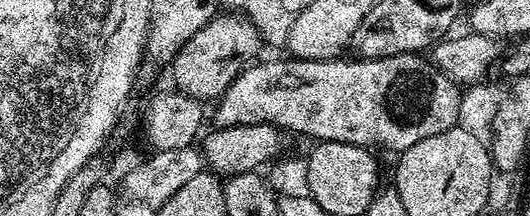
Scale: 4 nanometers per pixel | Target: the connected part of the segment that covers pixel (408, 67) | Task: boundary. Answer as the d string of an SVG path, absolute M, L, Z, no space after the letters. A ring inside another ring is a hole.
M405 52L404 54L392 54L391 56L375 56L373 58L353 58L354 60L346 61L346 58L335 58L333 60L299 60L297 58L285 58L286 60L266 60L263 64L258 64L259 62L251 63L249 66L242 69L239 72L238 77L232 81L228 86L228 90L222 96L219 96L216 101L216 107L218 109L214 112L214 122L212 122L214 128L227 128L228 126L240 126L241 124L272 124L276 128L285 130L287 133L290 132L307 132L310 136L315 136L313 139L315 141L321 142L323 140L335 140L336 142L344 142L345 144L355 144L361 148L367 146L375 146L374 144L379 144L382 148L391 148L394 154L400 154L408 146L416 146L416 142L424 142L424 138L432 138L432 134L444 134L444 130L455 127L458 122L458 115L460 114L460 104L463 93L460 91L459 85L452 79L444 75L444 73L439 70L439 68L434 65L429 58L425 55L416 52Z

